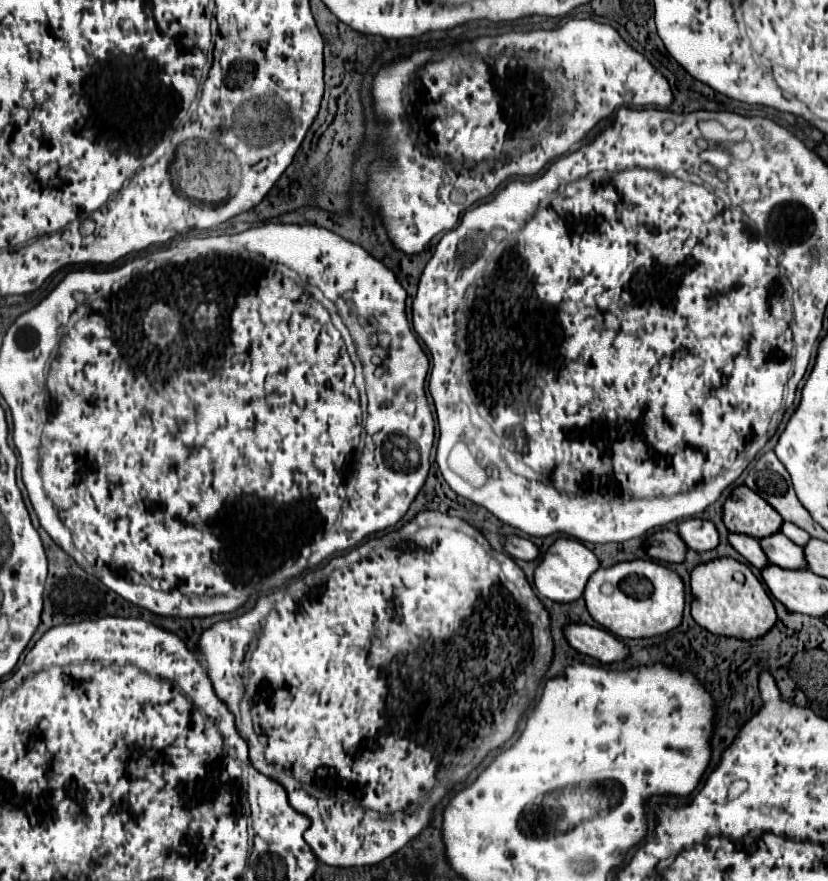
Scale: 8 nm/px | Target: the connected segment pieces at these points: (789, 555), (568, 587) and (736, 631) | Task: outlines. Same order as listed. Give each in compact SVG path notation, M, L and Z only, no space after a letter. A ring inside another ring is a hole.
M776 532L772 536L766 536L760 540L760 546L764 550L764 554L768 556L768 562L782 566L782 568L804 568L804 556L802 556L802 548L796 546L792 540L788 540L782 532Z
M558 538L542 556L542 560L538 562L536 570L534 570L534 586L536 590L554 600L554 602L574 602L582 596L586 580L590 578L592 572L598 570L598 558L594 556L592 550L588 550L582 542L578 542L576 538Z
M716 558L706 564L698 564L690 572L690 592L692 618L712 634L752 640L766 634L776 622L774 604L766 594L764 584L752 574L746 564L734 558ZM738 574L744 576L742 582L738 580Z

